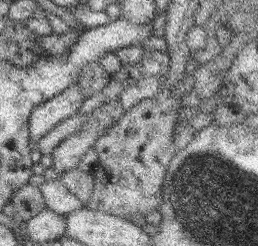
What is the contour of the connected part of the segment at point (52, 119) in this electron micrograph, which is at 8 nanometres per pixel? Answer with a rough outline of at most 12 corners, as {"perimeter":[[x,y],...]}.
{"perimeter":[[73,82],[32,108],[29,138],[37,142],[86,98]]}

